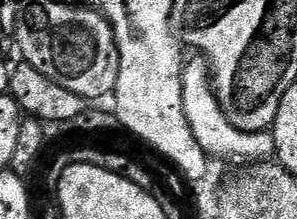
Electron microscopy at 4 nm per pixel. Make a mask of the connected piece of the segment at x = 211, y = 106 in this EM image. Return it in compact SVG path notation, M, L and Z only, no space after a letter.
M203 56L191 57L183 63L181 94L185 116L189 120L189 128L193 128L193 136L197 136L197 144L201 144L201 148L208 156L215 157L216 154L219 158L247 158L243 160L251 164L270 159L275 148L274 133L247 134L244 130L236 128L229 120L229 116L225 116L219 97L215 95L215 79L211 77L211 63Z

